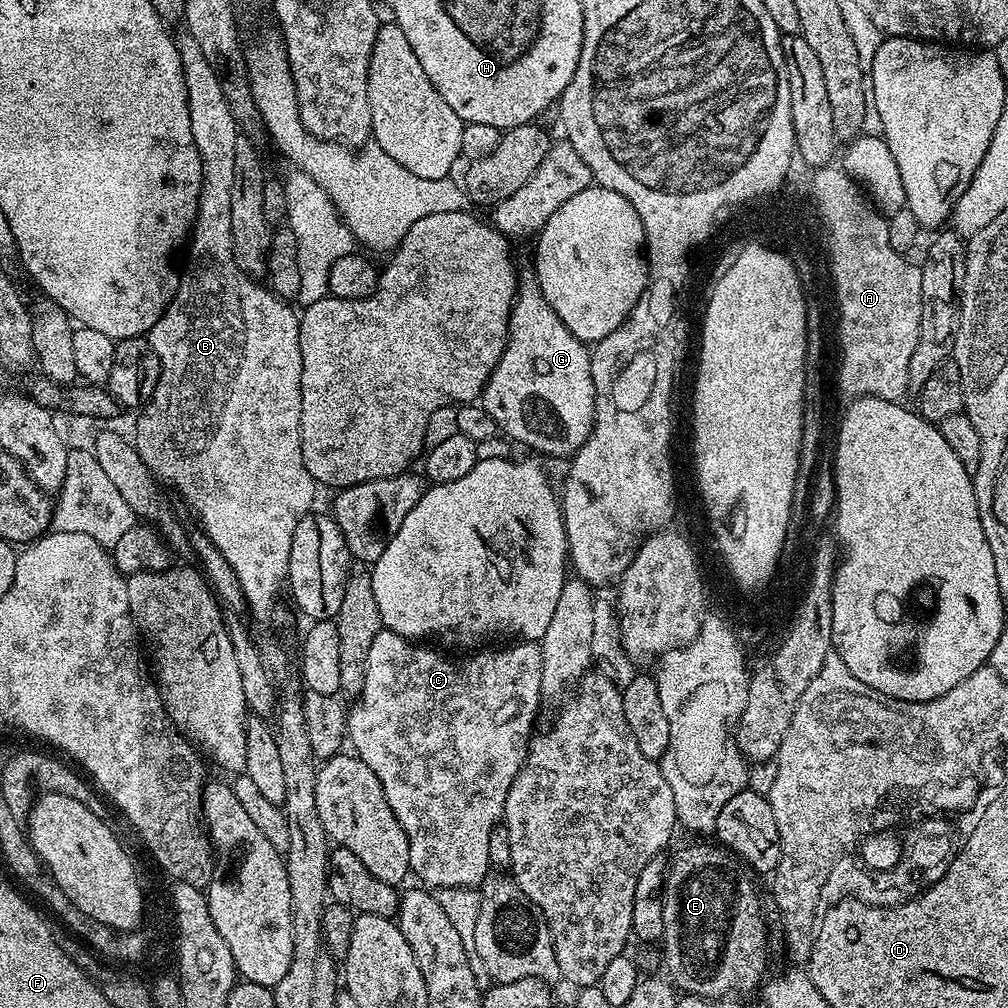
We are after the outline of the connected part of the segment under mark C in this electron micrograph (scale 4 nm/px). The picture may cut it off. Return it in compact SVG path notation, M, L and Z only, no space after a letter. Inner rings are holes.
M382 630L374 642L370 642L370 654L366 654L366 678L362 682L362 690L355 697L356 704L347 709L348 734L351 751L359 756L370 770L374 770L374 778L382 786L386 802L394 812L394 818L402 826L406 838L410 842L410 872L417 876L421 885L429 889L437 888L472 888L484 883L485 876L489 875L488 863L492 860L492 831L504 818L506 794L510 794L510 786L516 775L522 770L524 759L528 757L528 741L534 735L537 727L536 715L542 709L540 691L542 690L542 654L539 643L512 642L509 648L500 648L497 652L476 650L471 654L460 654L455 660L452 656L443 656L432 646L425 646L415 640L407 640L393 632Z

